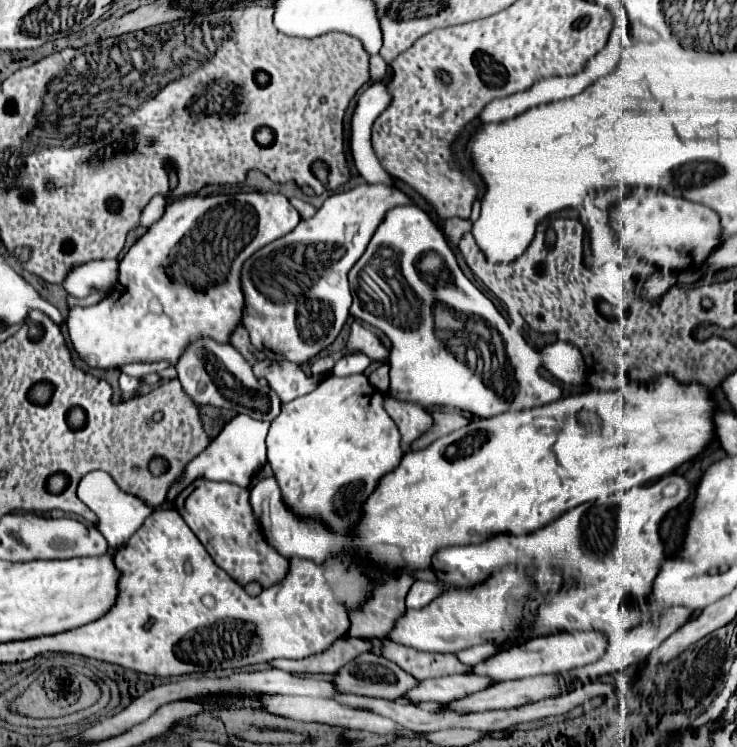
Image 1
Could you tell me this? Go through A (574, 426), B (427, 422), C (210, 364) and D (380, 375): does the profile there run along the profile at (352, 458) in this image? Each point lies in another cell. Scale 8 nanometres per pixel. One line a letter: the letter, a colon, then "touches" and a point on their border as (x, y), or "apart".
A: touches (321, 522)
B: touches (394, 422)
C: touches (277, 414)
D: touches (375, 387)

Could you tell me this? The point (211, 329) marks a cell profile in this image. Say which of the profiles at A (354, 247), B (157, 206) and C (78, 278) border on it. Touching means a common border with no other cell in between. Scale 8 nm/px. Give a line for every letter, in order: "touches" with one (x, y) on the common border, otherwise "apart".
A: touches (249, 257)
B: touches (160, 215)
C: touches (118, 274)

